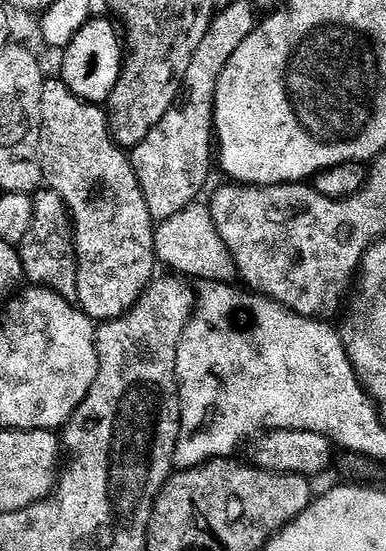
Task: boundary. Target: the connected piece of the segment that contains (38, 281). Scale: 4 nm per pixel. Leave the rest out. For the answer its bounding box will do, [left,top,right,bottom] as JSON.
[18,188,78,304]

